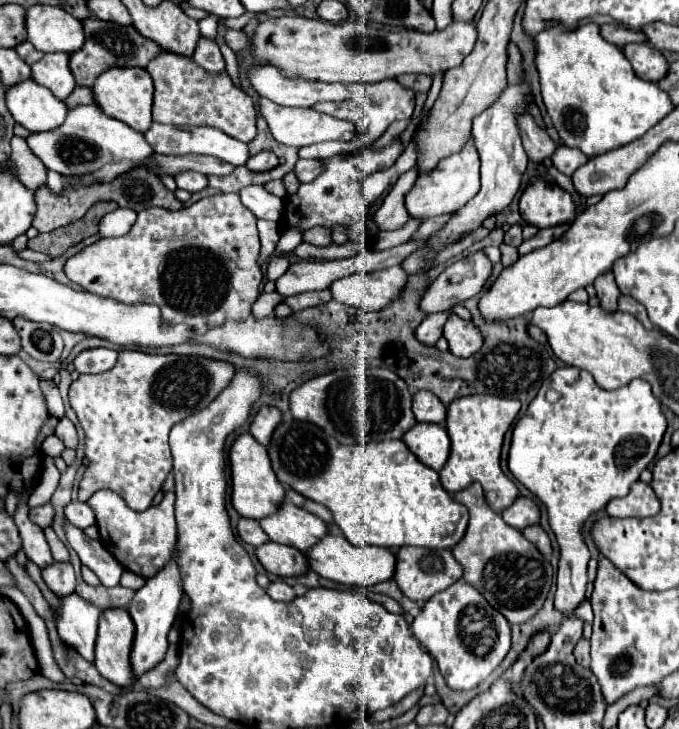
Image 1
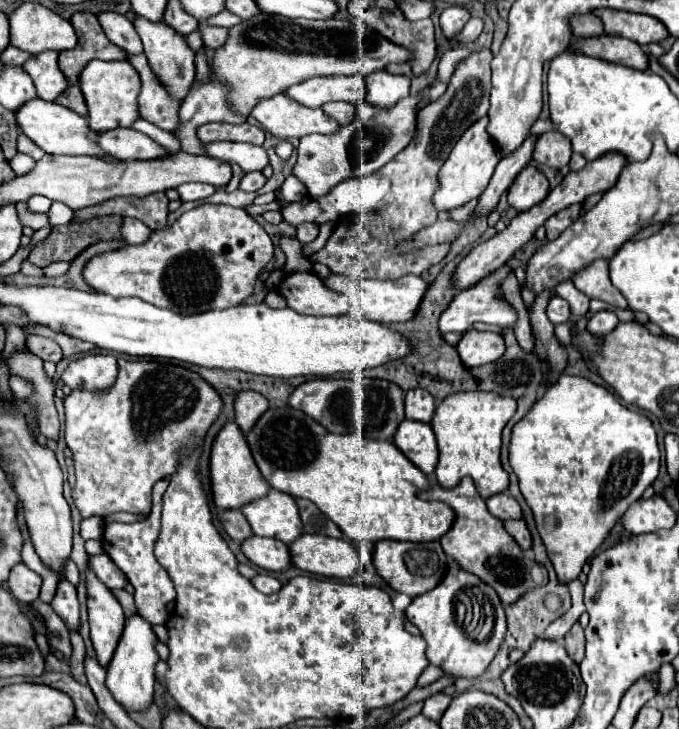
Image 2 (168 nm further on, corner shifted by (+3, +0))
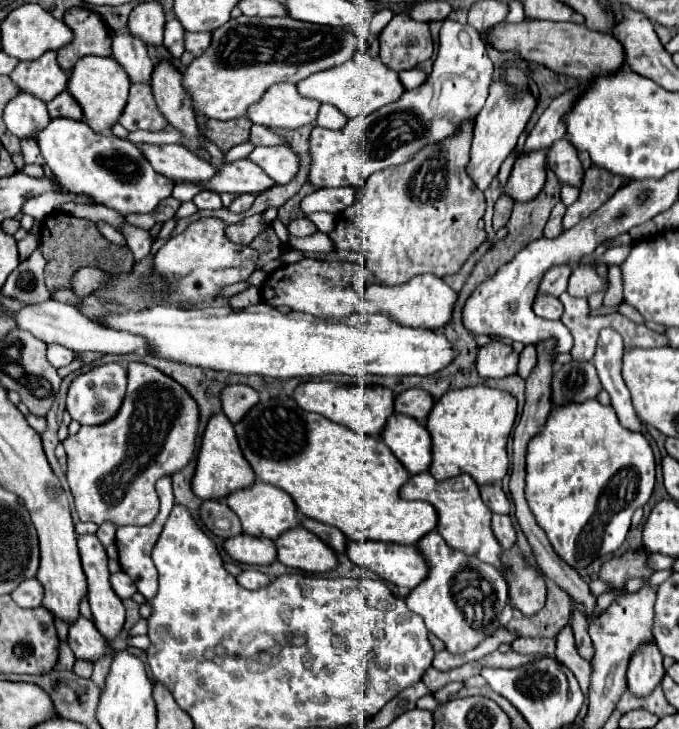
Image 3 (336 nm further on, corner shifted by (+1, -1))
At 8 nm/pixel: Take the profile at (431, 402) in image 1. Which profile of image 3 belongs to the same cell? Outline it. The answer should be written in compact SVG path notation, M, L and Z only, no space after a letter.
M409 388L405 392L401 392L395 398L395 412L399 414L407 414L413 416L415 420L419 420L421 424L425 424L429 410L433 408L435 400L431 398L429 392L421 390L421 388Z

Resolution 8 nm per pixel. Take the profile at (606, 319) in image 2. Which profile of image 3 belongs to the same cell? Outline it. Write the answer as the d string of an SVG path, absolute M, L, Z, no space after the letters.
M605 328L605 330L601 330L593 364L597 368L603 388L611 396L611 404L613 404L623 428L643 434L643 422L639 420L639 416L631 404L631 394L621 378L623 352L625 350L623 350L621 336L615 330Z

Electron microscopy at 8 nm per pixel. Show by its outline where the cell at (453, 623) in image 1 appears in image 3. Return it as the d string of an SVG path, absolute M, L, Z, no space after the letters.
M437 530L423 536L415 548L427 556L431 574L427 574L427 580L423 580L419 588L413 588L407 594L405 602L409 610L425 620L427 630L441 638L449 652L467 652L487 636L495 634L499 628L497 616L509 600L509 588L503 574L495 566L475 560L475 556L453 550L445 544Z

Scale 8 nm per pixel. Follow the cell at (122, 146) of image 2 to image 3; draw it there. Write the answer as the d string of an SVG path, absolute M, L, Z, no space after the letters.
M181 144L171 146L141 146L147 160L153 164L155 172L175 180L175 182L191 182L191 184L203 184L205 180L211 180L219 172L211 162L201 160Z

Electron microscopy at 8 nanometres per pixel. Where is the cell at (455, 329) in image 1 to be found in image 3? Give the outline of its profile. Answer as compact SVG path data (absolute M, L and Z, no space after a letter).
M491 342L479 348L477 356L477 370L483 378L507 378L517 374L519 354L501 342Z

